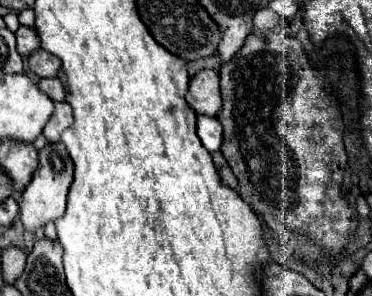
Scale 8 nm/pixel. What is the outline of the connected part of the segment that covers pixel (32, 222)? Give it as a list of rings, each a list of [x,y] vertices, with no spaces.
[[[61,141],[47,143],[39,151],[39,167],[35,169],[29,185],[23,189],[23,193],[17,195],[19,217],[21,217],[25,231],[37,231],[37,229],[45,227],[49,221],[55,221],[65,215],[71,183],[73,183],[73,163],[71,163],[71,157],[69,157],[65,145]]]

